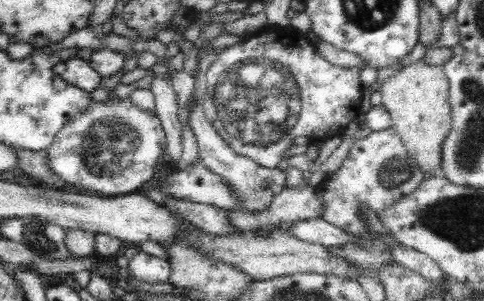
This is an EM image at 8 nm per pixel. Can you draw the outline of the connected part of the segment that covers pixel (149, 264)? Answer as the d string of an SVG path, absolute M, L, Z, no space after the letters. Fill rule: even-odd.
M138 252L128 261L128 273L143 284L161 285L168 281L171 268L167 259Z

